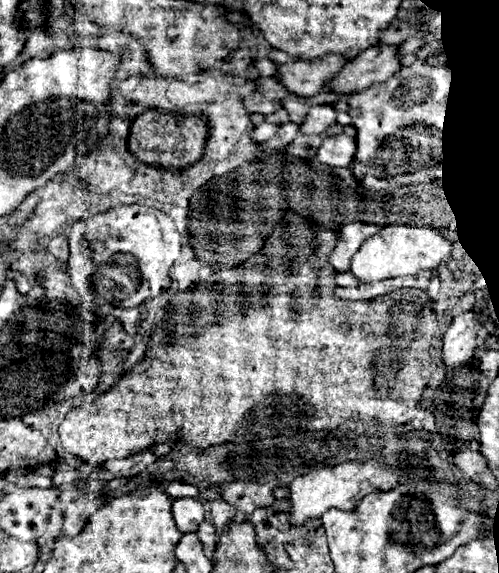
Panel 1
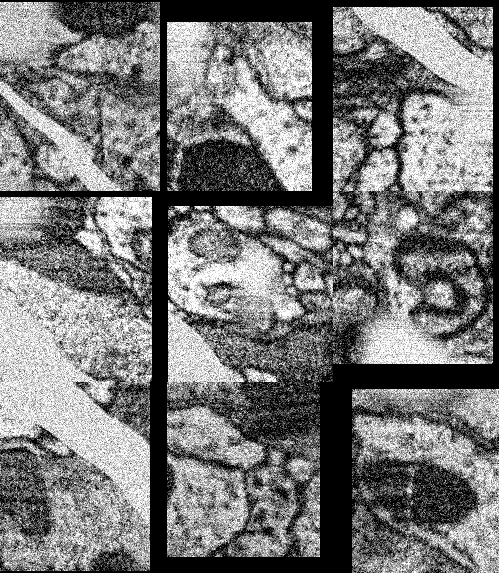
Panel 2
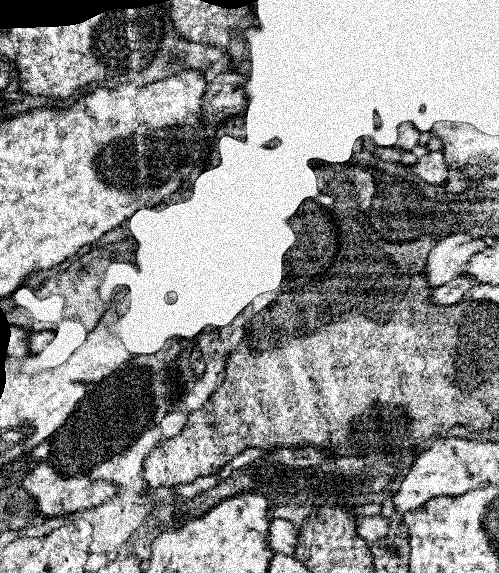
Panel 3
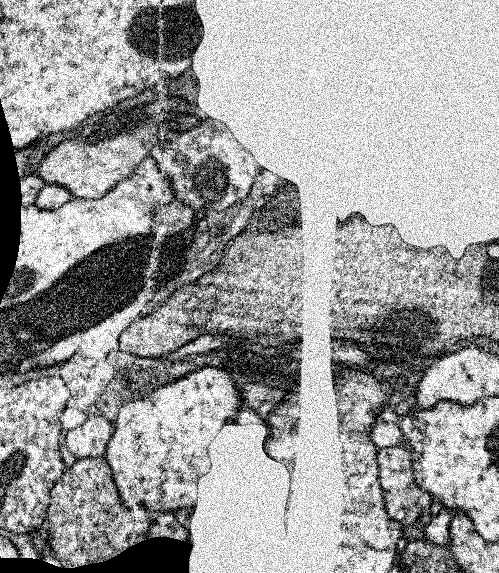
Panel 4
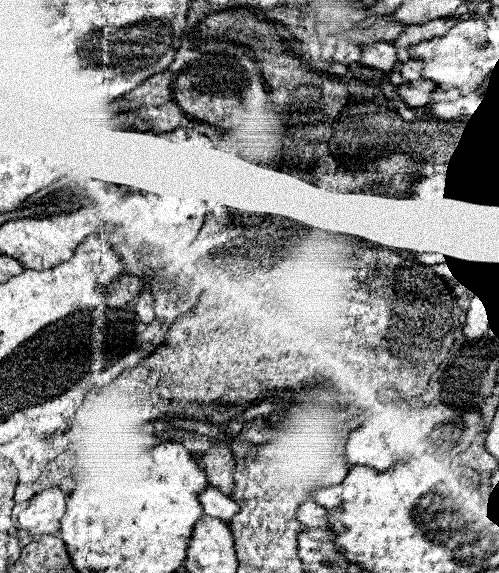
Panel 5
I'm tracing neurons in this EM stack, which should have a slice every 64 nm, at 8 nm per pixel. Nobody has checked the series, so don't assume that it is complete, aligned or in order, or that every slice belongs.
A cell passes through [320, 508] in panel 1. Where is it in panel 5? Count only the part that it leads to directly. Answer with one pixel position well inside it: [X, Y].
[435, 434]

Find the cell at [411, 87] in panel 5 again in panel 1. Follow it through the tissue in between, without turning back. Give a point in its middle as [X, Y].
[337, 150]

